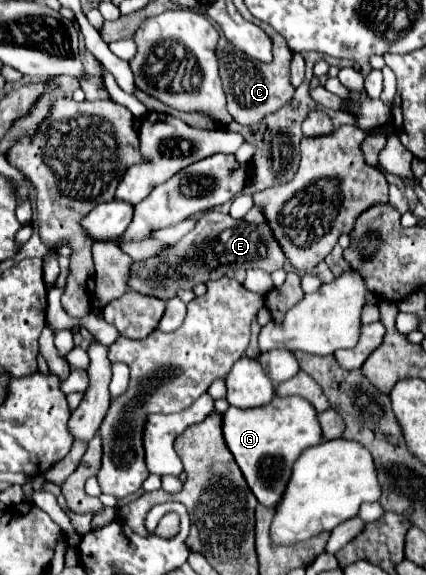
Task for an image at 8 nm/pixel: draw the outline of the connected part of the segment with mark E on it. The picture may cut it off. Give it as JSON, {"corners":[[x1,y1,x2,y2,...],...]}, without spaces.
{"corners":[[254,206,244,218,236,222,234,218,228,218,222,212,208,210,198,218,196,228,188,232,180,242,172,244,170,250,162,252,158,258,152,258,146,262,134,262,134,274,128,286,142,294,168,300,176,296,178,288,190,290,198,282,218,280,228,270,262,268,266,272,274,272,276,268,282,268,284,262,286,262,286,256,278,240,274,238,262,208]]}

